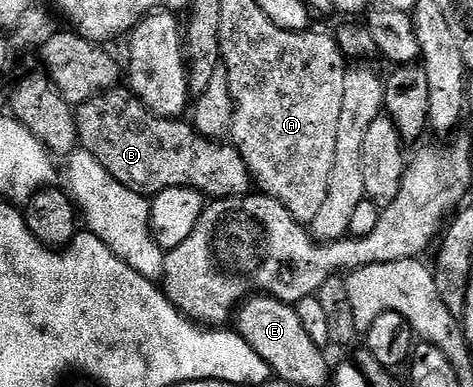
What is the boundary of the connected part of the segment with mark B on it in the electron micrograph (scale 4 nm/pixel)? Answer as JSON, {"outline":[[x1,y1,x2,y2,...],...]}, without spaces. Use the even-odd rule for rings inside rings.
{"outline":[[128,87,107,89,87,99,76,106,75,116,80,148,93,155,115,180,140,194,187,187,206,198,220,199,250,192,249,168,232,144,199,135,188,120,156,117]]}

